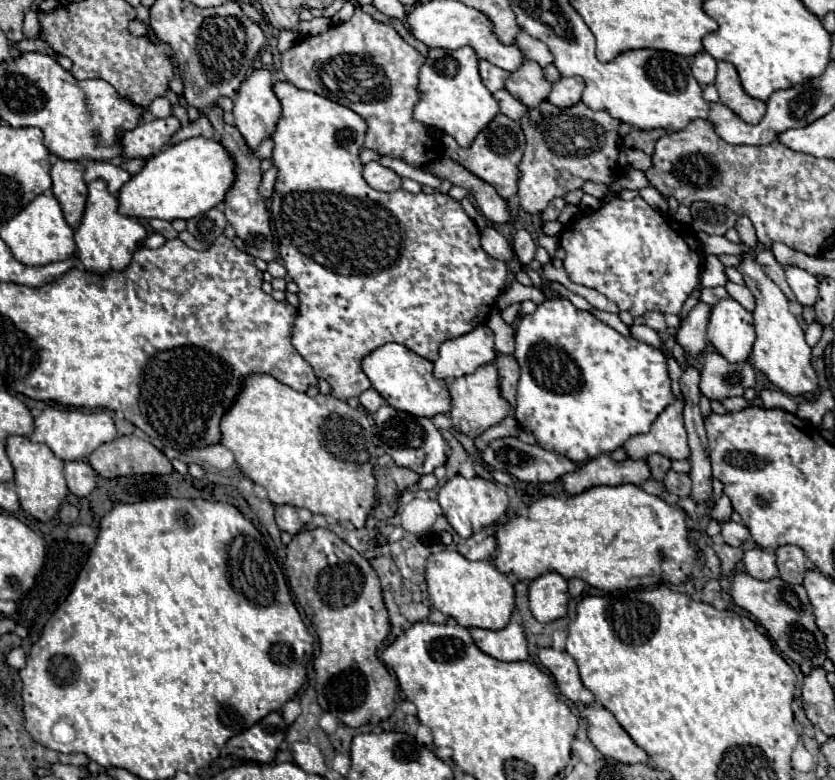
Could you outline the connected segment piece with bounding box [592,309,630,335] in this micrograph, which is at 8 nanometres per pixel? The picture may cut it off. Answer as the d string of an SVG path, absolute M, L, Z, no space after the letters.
M592 309L592 315L594 315L596 319L600 319L602 323L606 323L606 325L614 327L614 329L616 329L616 331L620 331L622 335L630 335L628 327L626 327L626 325L620 321L620 317L618 317L618 315L608 313L608 311L600 311L600 309Z

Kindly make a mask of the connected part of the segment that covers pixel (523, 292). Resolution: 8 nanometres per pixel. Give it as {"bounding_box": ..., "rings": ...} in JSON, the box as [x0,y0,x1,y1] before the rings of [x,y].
{"bounding_box":[498,279,560,309],"rings":[[[516,279],[510,283],[510,287],[498,297],[498,309],[506,309],[512,303],[522,303],[522,301],[532,301],[536,305],[540,305],[546,299],[560,299],[558,293],[554,295],[546,295],[544,291],[536,289],[536,287],[524,287],[522,283],[518,283]]]}

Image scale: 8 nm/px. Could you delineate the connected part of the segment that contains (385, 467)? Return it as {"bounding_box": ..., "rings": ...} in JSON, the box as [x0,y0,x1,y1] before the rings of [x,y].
{"bounding_box":[372,455,420,519],"rings":[[[382,455],[376,461],[374,475],[378,479],[378,501],[380,505],[374,507],[372,515],[378,519],[388,519],[394,517],[398,511],[398,497],[410,489],[410,477],[412,477],[412,487],[418,485],[420,475],[416,471],[408,471],[406,467],[396,467],[392,463],[390,455]]]}

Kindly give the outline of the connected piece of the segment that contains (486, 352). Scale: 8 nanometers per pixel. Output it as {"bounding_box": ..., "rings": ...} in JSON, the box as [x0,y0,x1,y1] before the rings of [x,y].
{"bounding_box":[434,325,494,379],"rings":[[[480,325],[474,331],[440,345],[440,357],[434,363],[434,375],[438,379],[458,379],[466,373],[474,373],[480,365],[494,361],[494,333],[488,325]]]}

